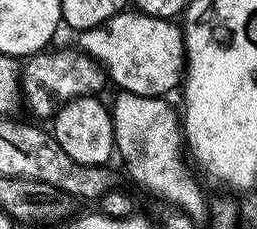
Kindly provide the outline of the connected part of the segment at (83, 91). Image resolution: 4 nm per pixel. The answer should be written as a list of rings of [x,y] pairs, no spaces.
[[[46,49],[30,55],[20,68],[21,98],[24,110],[29,110],[37,121],[49,121],[63,105],[85,95],[96,96],[97,91],[107,87],[107,76],[103,68],[90,55],[80,49],[74,51],[53,51]]]

